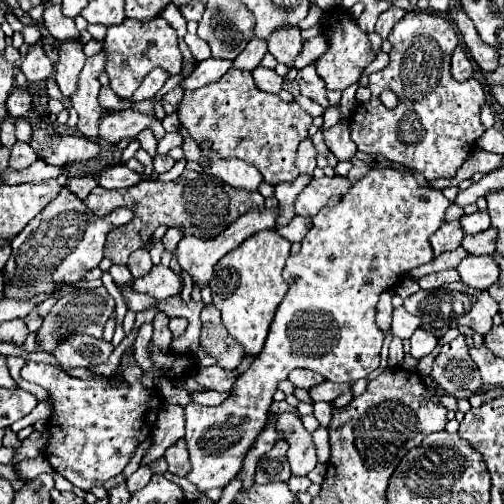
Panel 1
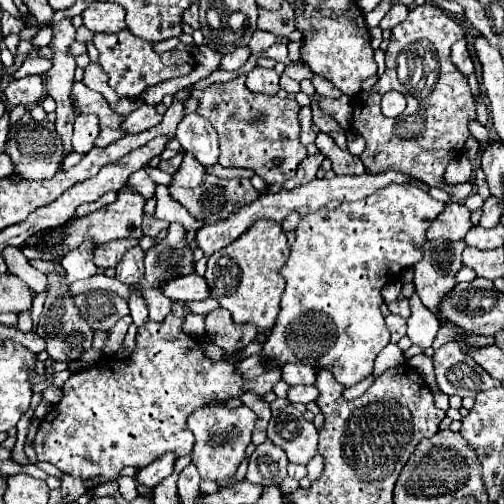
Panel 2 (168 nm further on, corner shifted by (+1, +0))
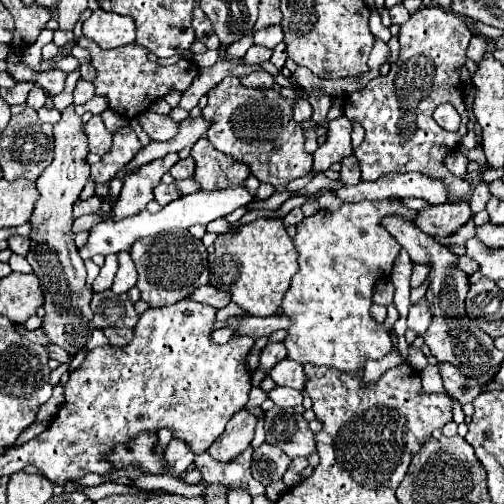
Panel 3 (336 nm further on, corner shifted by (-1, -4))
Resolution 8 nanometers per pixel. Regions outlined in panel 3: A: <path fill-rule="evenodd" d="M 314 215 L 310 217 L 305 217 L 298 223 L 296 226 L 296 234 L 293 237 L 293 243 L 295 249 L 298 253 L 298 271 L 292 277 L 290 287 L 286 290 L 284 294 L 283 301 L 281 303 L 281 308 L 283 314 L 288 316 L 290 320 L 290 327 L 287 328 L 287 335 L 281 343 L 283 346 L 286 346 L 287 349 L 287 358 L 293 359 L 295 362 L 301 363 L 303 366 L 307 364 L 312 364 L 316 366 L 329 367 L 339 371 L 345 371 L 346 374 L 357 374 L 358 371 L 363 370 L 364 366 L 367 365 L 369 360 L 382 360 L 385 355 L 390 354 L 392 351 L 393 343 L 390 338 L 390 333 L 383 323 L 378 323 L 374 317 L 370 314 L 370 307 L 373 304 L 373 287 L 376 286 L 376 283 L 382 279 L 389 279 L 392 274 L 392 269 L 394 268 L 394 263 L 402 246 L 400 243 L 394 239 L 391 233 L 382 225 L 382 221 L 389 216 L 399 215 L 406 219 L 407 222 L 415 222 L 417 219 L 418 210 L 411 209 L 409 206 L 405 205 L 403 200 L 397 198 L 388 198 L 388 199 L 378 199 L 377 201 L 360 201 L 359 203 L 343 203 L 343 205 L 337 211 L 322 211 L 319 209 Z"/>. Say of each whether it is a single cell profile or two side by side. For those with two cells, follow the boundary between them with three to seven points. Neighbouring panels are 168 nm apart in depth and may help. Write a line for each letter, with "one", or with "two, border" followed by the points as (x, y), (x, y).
A: one

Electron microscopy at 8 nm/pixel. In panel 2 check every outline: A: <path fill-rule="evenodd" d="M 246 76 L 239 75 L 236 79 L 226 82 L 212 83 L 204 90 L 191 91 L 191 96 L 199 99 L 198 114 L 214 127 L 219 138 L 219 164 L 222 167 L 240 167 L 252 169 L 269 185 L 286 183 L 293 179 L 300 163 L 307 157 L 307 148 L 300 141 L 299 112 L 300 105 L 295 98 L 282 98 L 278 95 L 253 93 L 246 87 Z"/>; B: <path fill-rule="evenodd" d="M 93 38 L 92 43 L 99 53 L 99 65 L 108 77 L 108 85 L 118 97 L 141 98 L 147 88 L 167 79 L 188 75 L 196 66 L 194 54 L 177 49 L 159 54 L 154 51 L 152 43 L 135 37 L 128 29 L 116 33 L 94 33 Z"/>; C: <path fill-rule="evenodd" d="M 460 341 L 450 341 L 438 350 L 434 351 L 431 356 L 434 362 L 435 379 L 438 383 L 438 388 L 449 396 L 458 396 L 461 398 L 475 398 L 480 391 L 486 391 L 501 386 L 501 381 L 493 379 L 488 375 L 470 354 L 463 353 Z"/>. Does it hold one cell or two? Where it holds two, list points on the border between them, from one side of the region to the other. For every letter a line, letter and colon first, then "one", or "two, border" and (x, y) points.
A: one
B: one
C: one

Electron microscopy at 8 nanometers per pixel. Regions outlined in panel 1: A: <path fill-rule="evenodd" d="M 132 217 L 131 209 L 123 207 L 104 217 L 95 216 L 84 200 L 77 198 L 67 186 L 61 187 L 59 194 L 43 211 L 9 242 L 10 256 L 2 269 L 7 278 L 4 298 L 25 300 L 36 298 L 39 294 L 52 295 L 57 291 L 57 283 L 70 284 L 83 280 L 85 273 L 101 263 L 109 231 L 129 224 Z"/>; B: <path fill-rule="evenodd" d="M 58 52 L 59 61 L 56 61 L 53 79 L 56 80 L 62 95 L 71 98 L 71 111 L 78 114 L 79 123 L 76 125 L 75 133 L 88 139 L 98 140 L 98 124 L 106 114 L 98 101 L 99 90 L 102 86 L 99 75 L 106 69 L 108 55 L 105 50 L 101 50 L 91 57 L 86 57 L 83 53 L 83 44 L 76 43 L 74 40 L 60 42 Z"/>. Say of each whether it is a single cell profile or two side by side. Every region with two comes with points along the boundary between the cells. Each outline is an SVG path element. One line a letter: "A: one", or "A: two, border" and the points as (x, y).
A: one
B: two, border (86, 57), (78, 75), (76, 89), (70, 96)

